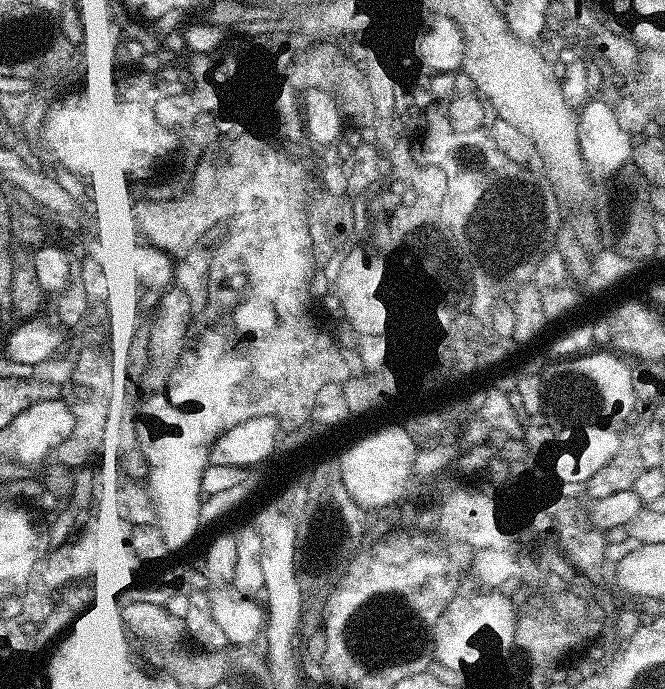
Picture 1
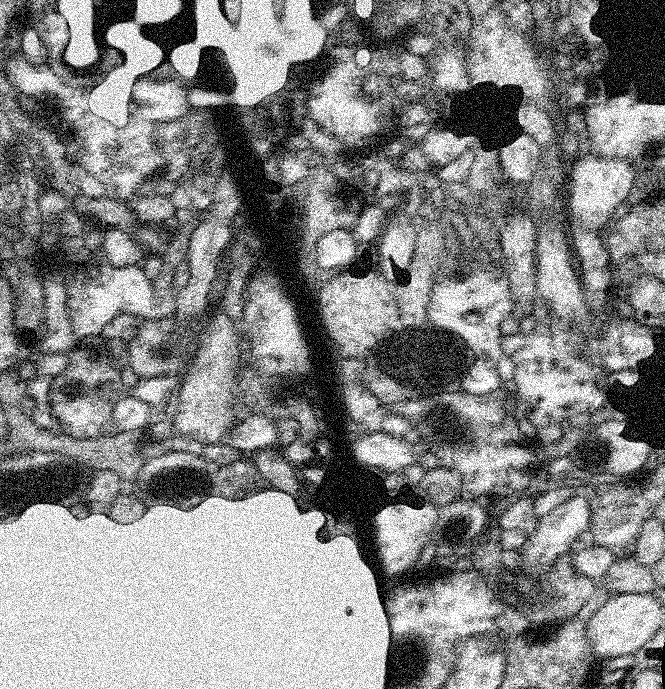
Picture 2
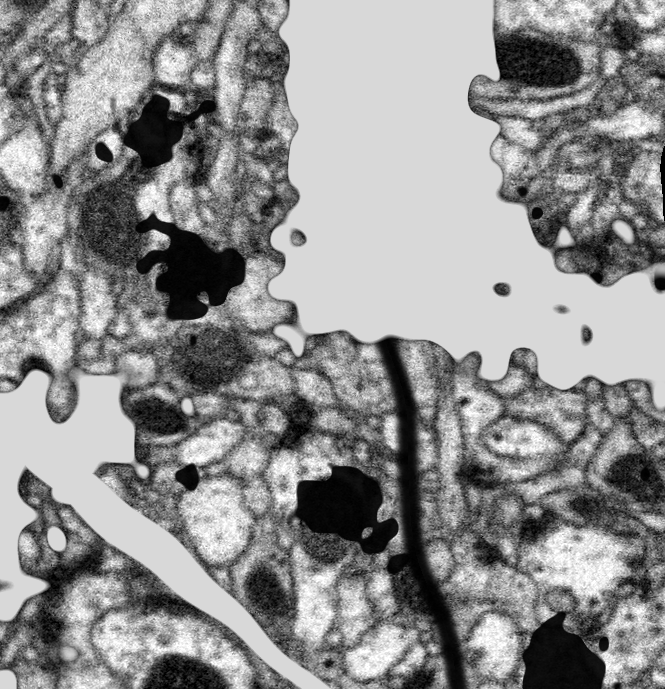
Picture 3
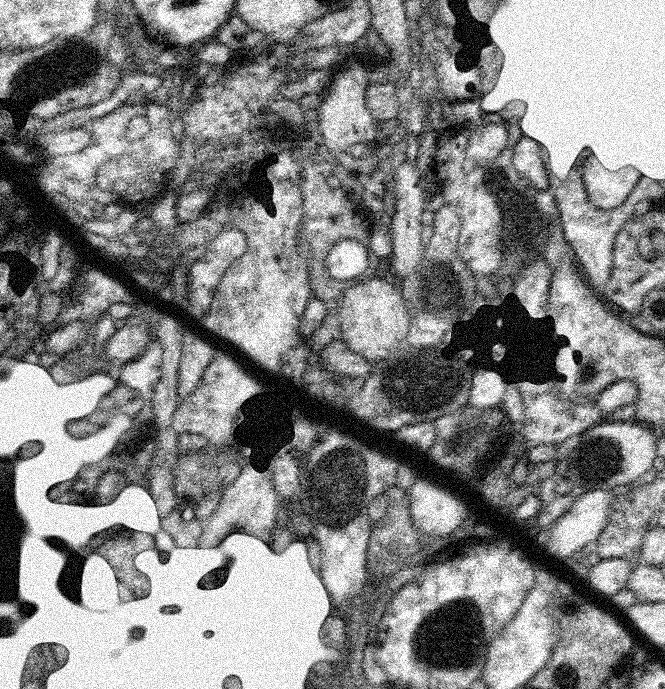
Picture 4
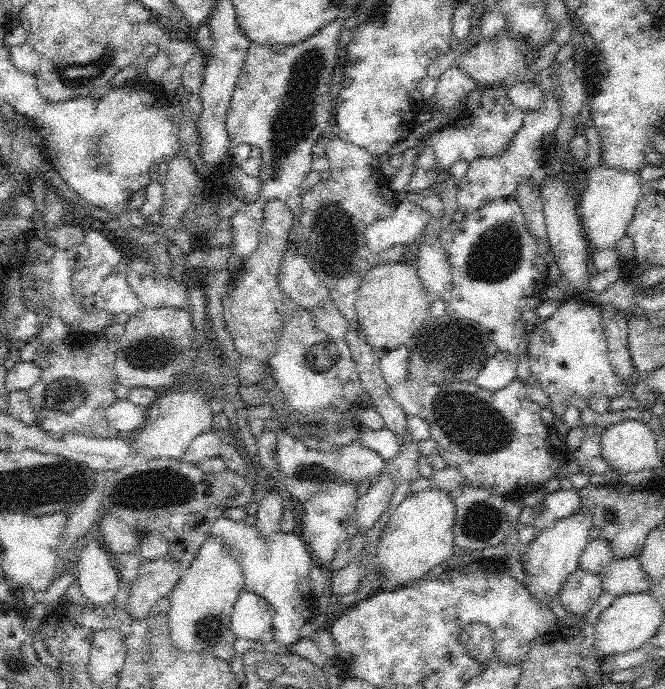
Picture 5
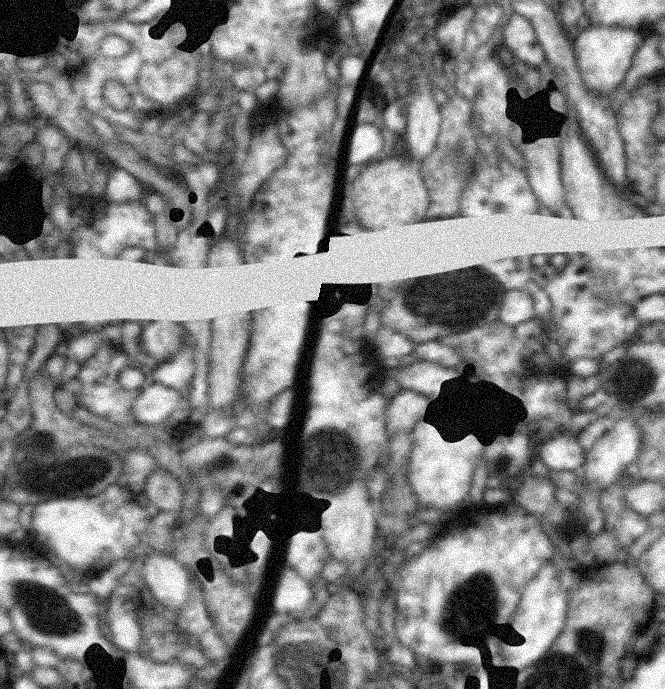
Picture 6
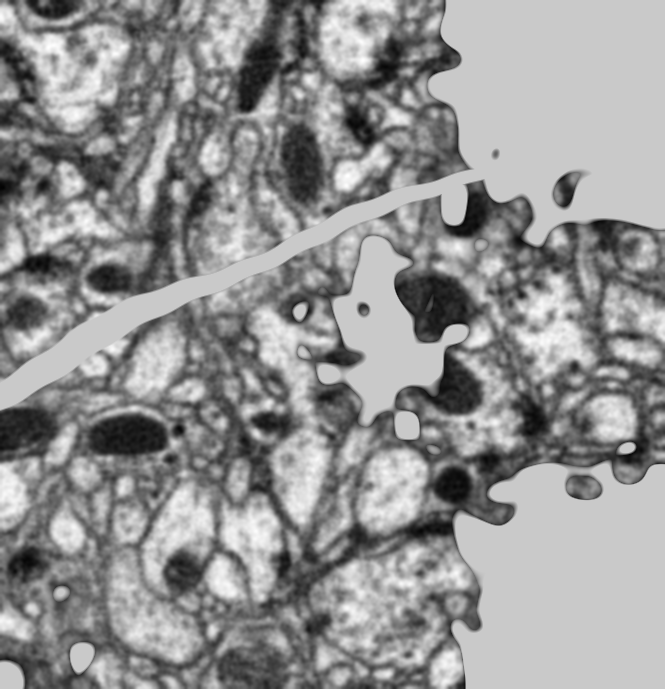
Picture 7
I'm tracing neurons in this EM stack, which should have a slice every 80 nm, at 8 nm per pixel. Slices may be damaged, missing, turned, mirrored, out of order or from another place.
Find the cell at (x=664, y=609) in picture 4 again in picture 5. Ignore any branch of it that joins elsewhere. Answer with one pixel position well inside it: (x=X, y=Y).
(x=628, y=624)

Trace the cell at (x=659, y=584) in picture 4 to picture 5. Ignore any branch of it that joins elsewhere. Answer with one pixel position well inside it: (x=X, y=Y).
(x=624, y=576)

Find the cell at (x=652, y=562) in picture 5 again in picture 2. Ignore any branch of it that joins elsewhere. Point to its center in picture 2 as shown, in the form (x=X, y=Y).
(x=652, y=543)

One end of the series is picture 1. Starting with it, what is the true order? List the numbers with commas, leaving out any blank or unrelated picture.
1, 3, 4, 6, 2, 7, 5

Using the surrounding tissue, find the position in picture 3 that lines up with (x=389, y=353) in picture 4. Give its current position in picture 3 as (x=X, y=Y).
(x=244, y=327)

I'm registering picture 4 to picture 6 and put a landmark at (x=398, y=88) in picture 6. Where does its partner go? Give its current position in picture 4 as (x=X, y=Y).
(x=387, y=207)

